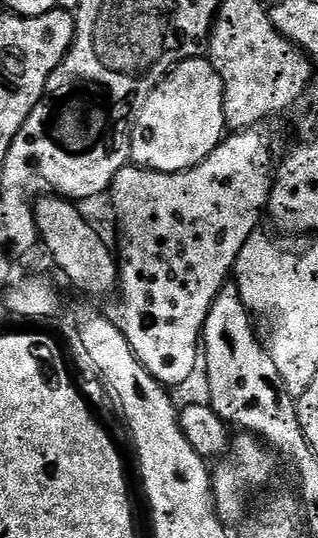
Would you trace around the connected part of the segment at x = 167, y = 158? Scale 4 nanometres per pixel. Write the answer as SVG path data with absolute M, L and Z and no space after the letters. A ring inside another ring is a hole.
M206 58L183 60L154 87L140 110L135 130L128 137L131 161L139 168L151 168L154 172L183 172L208 158L212 150L227 135L228 125L224 118L224 86L220 74Z

